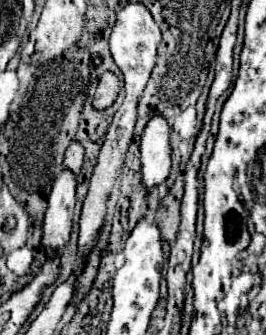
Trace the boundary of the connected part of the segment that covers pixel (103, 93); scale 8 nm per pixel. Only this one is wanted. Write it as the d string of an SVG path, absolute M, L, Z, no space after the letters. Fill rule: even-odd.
M105 72L101 78L99 78L99 86L97 86L97 92L93 96L93 108L95 110L105 110L109 108L117 94L121 90L121 84L119 84L119 78L113 74L113 72Z

